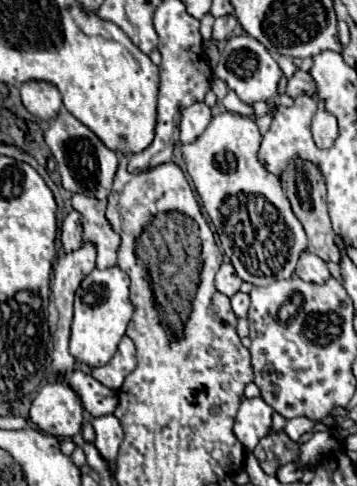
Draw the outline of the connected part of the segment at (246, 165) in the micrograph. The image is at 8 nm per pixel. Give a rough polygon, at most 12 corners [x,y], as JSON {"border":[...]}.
{"border":[[220,112],[180,146],[236,274],[294,274],[308,248],[256,122]]}

